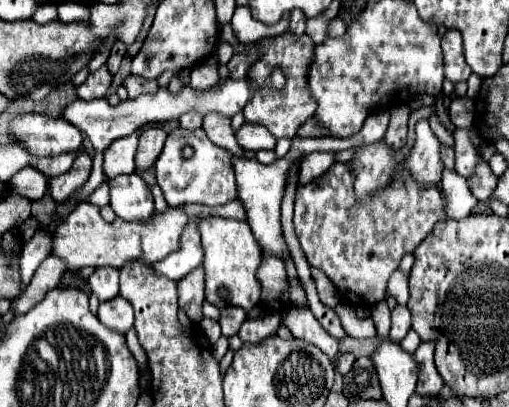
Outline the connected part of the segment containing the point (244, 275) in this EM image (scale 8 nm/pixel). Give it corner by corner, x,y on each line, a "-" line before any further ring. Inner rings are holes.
206,218
200,224
200,236
204,246
204,270
206,270
206,300
218,308
240,306
250,310
260,302
260,282
256,272
262,262
260,244
254,242
254,234
248,222
230,218

